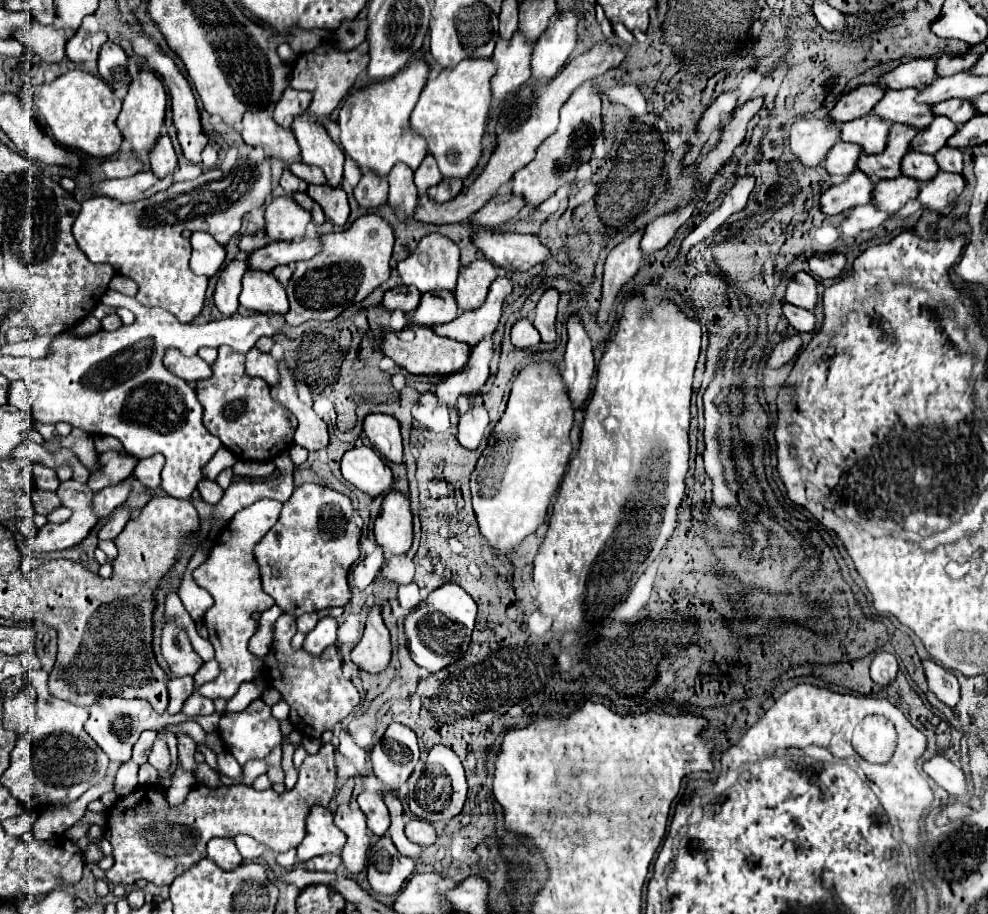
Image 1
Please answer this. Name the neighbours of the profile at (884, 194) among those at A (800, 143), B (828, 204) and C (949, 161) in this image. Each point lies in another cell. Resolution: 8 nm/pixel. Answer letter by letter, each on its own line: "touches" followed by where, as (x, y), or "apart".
A: apart
B: touches (874, 190)
C: apart

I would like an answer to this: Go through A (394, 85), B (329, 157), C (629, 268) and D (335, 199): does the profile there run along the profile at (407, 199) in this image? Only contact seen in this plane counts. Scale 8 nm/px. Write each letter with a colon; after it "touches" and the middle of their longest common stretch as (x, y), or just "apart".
A: touches (402, 163)
B: apart
C: apart
D: apart

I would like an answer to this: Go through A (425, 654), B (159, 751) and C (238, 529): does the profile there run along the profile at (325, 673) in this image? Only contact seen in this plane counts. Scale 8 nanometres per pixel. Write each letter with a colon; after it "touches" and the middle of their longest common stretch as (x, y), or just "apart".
A: apart
B: apart
C: touches (262, 668)

